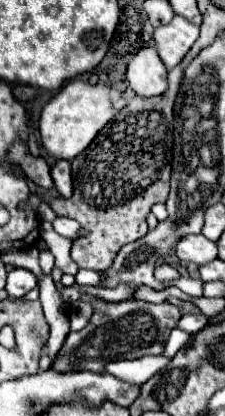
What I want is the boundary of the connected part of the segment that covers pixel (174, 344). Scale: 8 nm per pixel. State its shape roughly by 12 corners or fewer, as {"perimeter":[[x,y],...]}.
{"perimeter":[[175,329],[163,355],[175,355],[191,343],[191,333]]}

